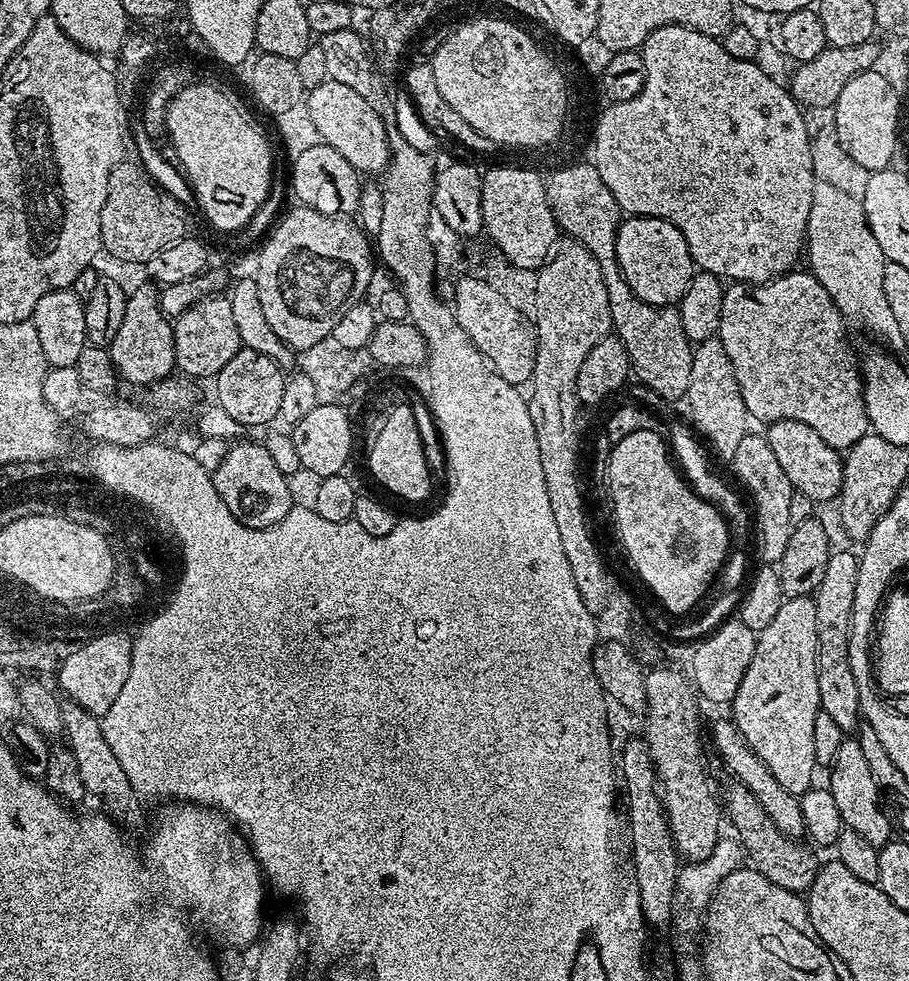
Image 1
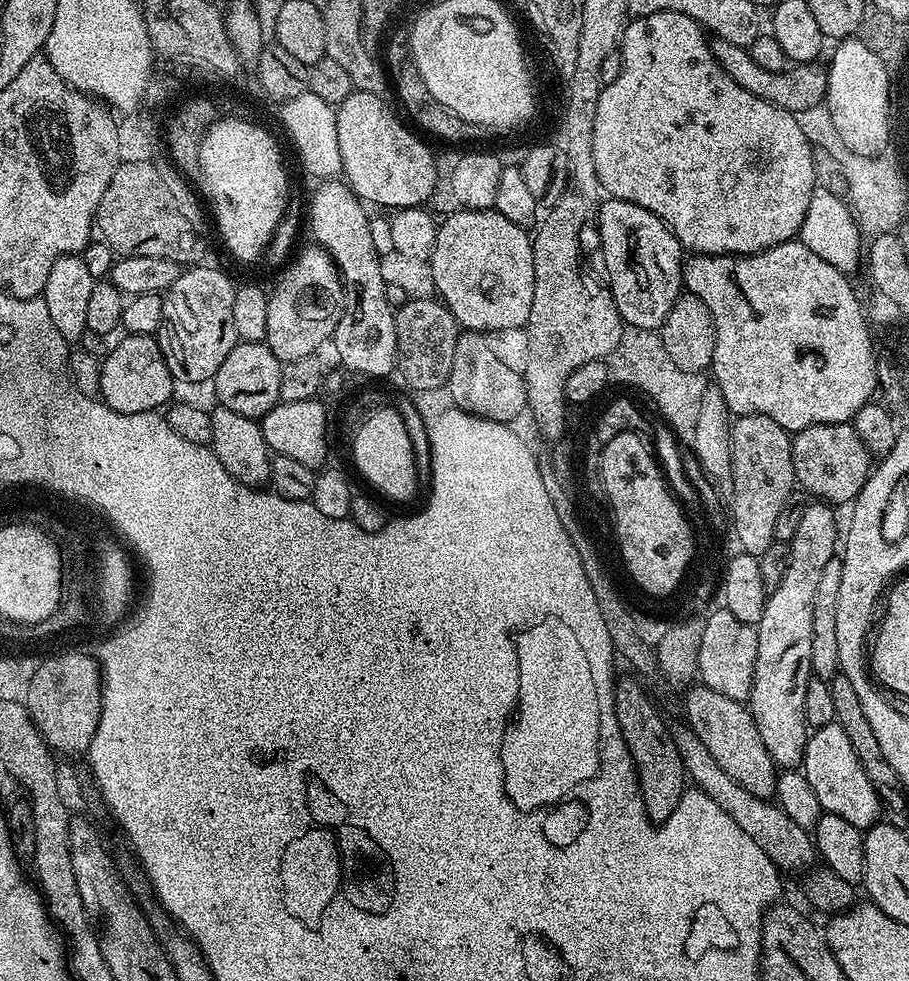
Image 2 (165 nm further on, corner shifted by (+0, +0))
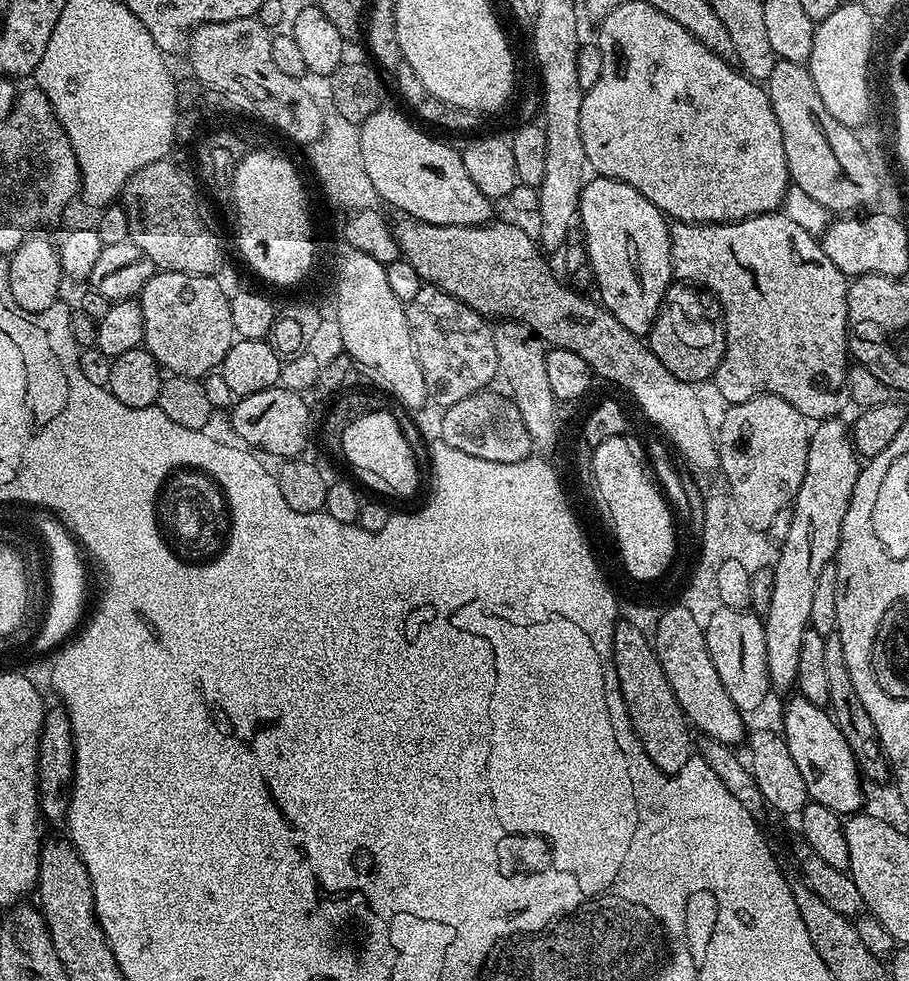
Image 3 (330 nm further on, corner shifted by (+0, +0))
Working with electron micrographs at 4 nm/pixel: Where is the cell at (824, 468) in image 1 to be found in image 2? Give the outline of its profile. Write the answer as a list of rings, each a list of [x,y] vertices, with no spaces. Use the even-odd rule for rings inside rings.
[[[851,423],[806,426],[792,436],[792,457],[797,485],[809,497],[832,506],[851,505],[870,475],[870,453]]]

